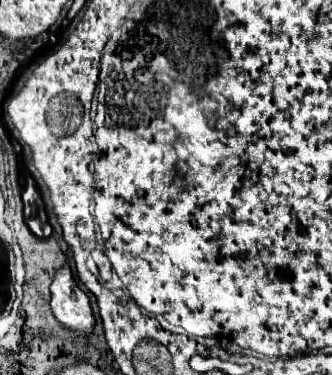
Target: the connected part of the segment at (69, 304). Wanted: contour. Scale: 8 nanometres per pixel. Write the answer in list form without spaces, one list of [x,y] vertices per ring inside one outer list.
[[[64,264],[60,270],[56,270],[50,292],[52,292],[50,306],[52,306],[52,312],[58,318],[58,322],[70,330],[88,334],[94,326],[90,300],[78,288],[76,278],[68,264]]]

